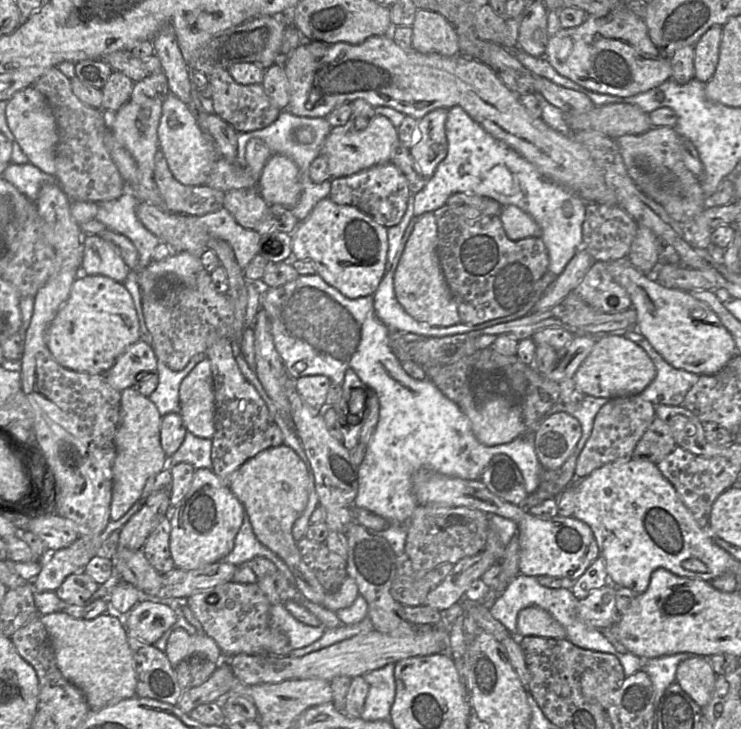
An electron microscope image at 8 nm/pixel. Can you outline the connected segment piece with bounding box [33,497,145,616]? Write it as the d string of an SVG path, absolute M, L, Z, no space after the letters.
M140 499L128 510L128 512L117 521L110 520L106 528L99 535L79 536L70 546L52 552L50 555L43 555L40 558L42 569L33 580L34 602L40 616L48 615L59 610L61 599L56 595L55 591L63 583L65 578L74 573L84 572L88 562L96 556L103 542L115 531L119 531L122 527L135 515L145 504L144 499Z

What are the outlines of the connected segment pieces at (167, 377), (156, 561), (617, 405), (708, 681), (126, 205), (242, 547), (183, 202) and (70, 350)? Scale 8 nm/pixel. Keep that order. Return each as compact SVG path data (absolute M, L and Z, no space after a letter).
M206 352L194 355L187 366L180 371L171 370L162 360L157 359L158 385L148 398L155 404L161 416L168 413L180 414L180 384L205 357Z
M166 516L150 533L143 546L146 559L161 575L168 574L175 569L170 553L170 533L170 518Z
M640 394L609 399L595 417L591 436L577 459L575 478L583 479L605 464L631 458L637 443L655 417L655 405L644 400Z
M694 655L678 665L675 682L702 708L712 697L716 677L709 657Z
M126 190L118 199L96 202L96 219L107 229L123 234L133 242L139 253L139 267L145 269L153 261L153 252L160 240L138 219L136 208L140 202Z
M246 514L243 523L238 531L233 550L220 562L226 562L235 566L240 566L249 563L255 557L265 557L269 559L283 573L287 581L290 583L290 587L282 592L281 600L285 603L288 600L293 600L298 593L296 588L295 578L290 571L287 564L274 552L269 550L256 538L252 525L250 523L249 516Z
M161 149L156 152L154 164L154 181L166 210L204 215L223 207L225 192L206 184L193 186L179 182L173 176Z
M80 273L68 299L47 331L47 346L64 368L89 374L106 373L126 348L140 340L140 324L132 296L123 283L108 276Z

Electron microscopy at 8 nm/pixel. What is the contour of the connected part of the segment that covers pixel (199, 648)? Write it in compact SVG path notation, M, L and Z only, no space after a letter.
M182 628L170 634L165 654L174 668L183 660L193 656L205 658L217 665L224 659L214 639L206 634L190 635Z

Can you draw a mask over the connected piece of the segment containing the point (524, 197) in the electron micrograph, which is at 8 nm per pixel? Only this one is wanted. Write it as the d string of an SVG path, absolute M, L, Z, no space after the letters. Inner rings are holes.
M461 107L448 109L445 131L447 155L427 179L424 188L414 195L414 216L434 212L455 193L490 198L502 206L515 205L532 216L538 224L539 237L549 255L548 271L559 276L575 253L583 247L582 226L587 203L570 188L545 178L518 152L487 133ZM567 201L572 205L570 216L566 216L563 211Z

